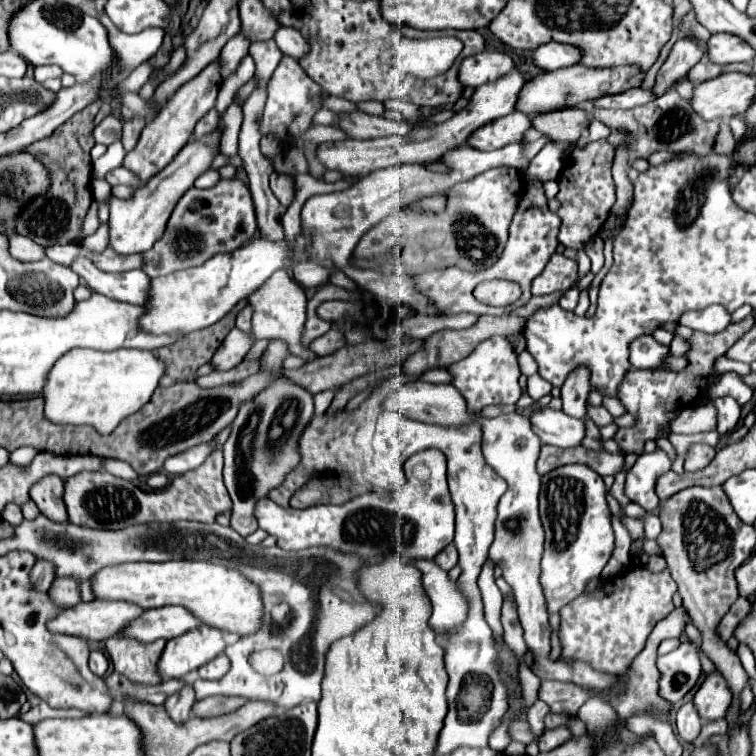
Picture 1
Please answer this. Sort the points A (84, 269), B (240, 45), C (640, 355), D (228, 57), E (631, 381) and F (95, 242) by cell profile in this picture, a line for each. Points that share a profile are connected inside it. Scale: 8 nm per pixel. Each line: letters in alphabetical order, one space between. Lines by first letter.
A
B D
C
E
F

